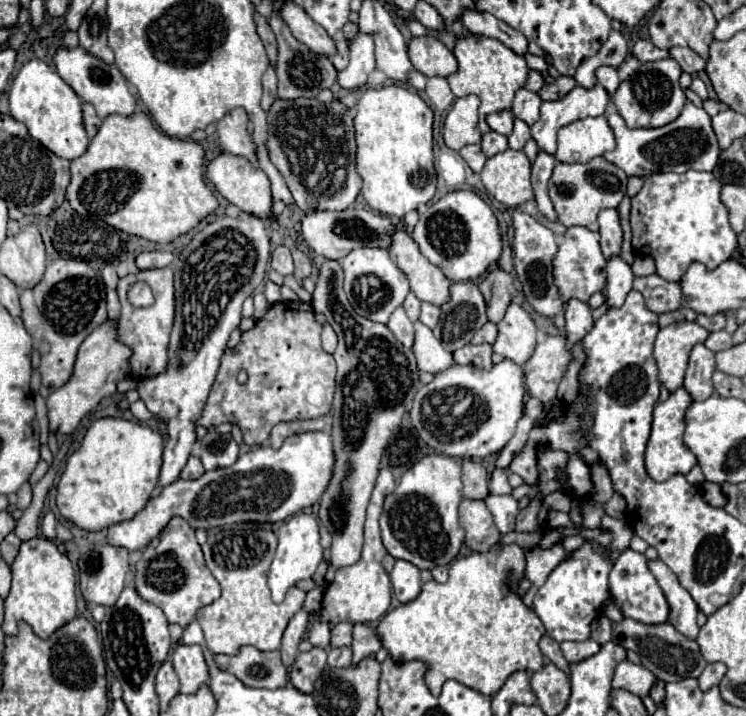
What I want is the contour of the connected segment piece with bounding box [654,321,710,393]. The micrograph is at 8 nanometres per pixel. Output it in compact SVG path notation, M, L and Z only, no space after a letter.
M676 321L660 329L654 341L654 359L660 383L672 393L684 383L688 355L696 343L704 343L710 331L690 321Z

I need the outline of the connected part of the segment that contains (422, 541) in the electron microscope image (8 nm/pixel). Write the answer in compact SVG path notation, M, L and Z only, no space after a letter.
M426 455L410 467L394 493L384 501L380 515L382 541L396 559L410 561L418 569L448 565L460 551L464 529L458 521L458 505L462 501L460 465L448 455Z

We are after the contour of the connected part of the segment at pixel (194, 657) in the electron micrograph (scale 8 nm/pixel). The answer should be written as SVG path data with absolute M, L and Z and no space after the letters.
M178 645L174 649L172 663L180 679L180 693L192 695L200 685L208 683L208 667L200 645Z

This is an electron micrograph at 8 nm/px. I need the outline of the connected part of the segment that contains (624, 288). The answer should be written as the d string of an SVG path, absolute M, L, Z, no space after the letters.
M620 255L610 257L606 269L608 269L606 303L608 303L608 307L620 307L624 303L628 291L632 289L634 273L632 273L630 265Z

